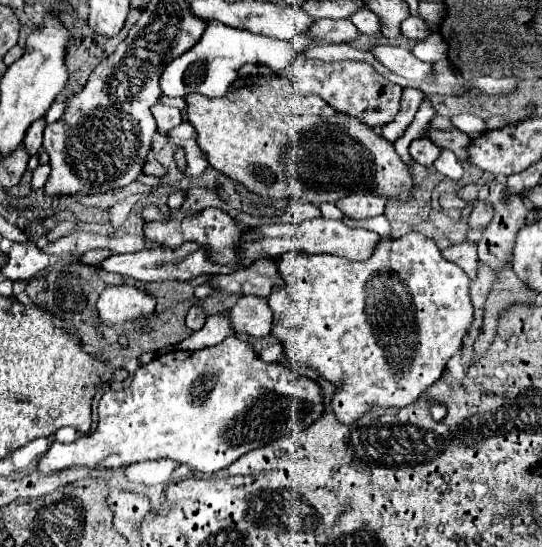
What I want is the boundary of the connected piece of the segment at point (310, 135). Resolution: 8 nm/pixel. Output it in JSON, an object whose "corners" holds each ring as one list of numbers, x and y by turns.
{"corners":[[239,77,223,97,207,99,201,93,191,93,187,101,187,115,197,129,197,143,201,151,207,153,207,161,255,195,293,201,305,197,313,203,335,203,355,193,393,197,399,201,411,199,413,179,409,167,393,149,393,143,375,135,373,129,361,125,355,117,345,117,335,109,329,109,319,97,299,95,285,77]]}

